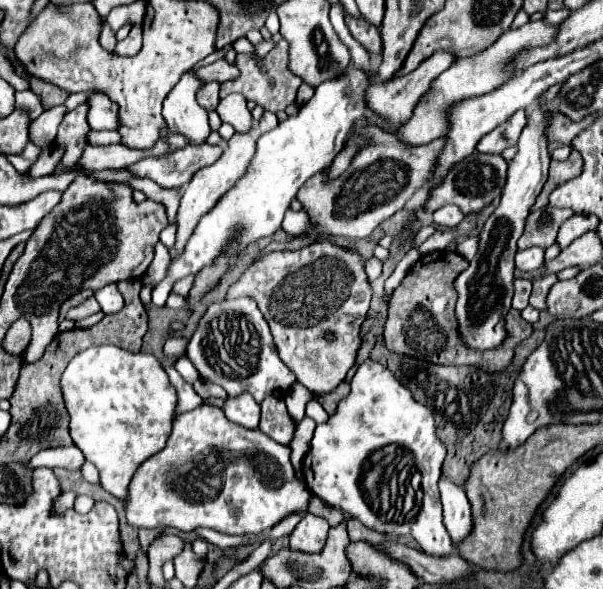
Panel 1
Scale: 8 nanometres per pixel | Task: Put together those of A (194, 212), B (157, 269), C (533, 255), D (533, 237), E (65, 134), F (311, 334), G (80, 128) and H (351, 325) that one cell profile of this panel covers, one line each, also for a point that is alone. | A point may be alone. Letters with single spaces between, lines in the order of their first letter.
A
B
C
D
E G
F H

